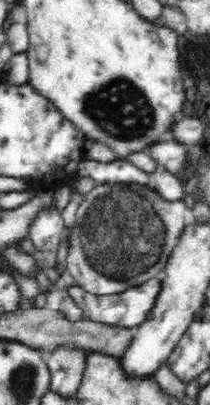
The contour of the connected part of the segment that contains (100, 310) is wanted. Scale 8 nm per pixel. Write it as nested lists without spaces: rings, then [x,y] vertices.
[[[159,277],[156,279],[150,278],[140,286],[130,287],[124,292],[108,296],[94,296],[78,285],[70,286],[67,288],[67,292],[68,297],[73,299],[78,308],[82,309],[84,318],[118,327],[132,328],[140,326],[147,319],[148,313],[154,308],[160,288]]]

